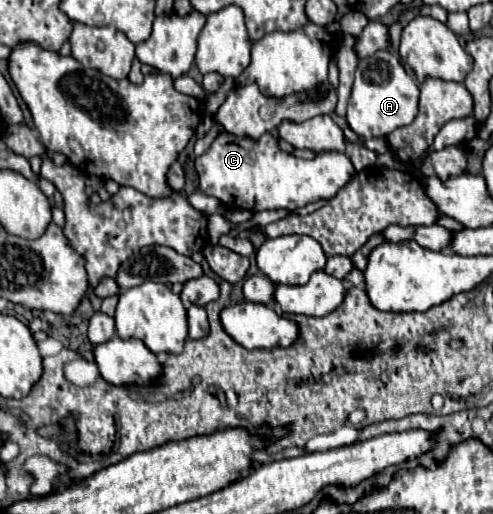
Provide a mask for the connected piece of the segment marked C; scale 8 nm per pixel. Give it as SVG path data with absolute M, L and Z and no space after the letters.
M220 133L210 151L196 159L200 191L216 197L230 209L298 209L318 199L332 199L354 175L352 161L338 151L318 153L314 159L298 159L284 153L272 133L260 139L240 139L232 133Z

